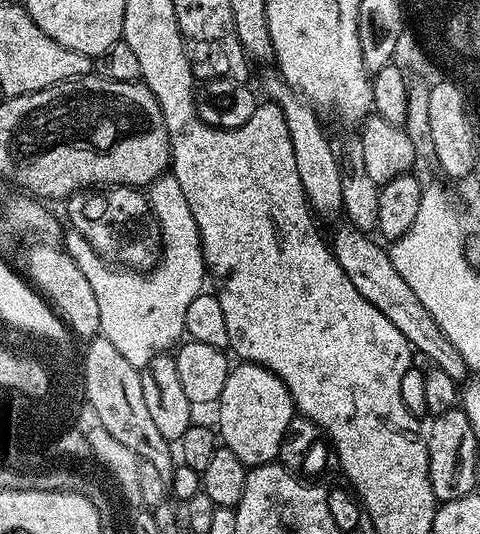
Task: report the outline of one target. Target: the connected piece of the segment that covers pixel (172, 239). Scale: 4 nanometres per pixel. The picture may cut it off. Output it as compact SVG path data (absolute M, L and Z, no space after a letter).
M165 174L148 185L146 195L160 224L162 237L162 255L156 261L156 267L133 270L113 266L94 251L82 234L71 230L65 231L62 241L63 249L78 262L78 270L82 270L94 289L100 319L99 335L112 343L130 366L139 369L144 368L150 358L165 355L181 343L185 335L186 309L206 288L206 265L204 252L200 249L198 226L194 214L190 214L190 206L186 206L182 186L178 186L171 174Z

